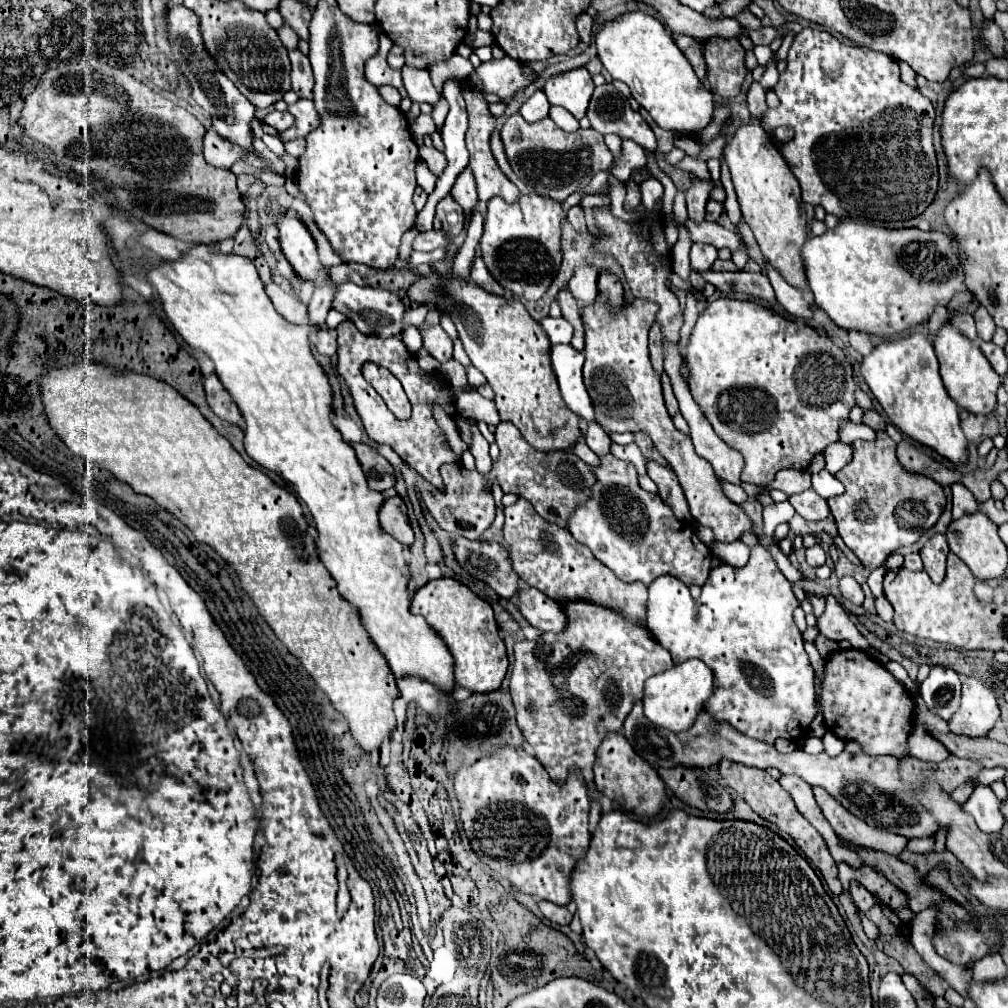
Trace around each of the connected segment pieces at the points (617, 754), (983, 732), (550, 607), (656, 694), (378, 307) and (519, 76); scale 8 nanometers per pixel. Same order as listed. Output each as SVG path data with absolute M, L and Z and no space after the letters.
M607 734L607 738L601 742L597 750L597 762L593 766L593 772L597 790L607 798L611 798L613 802L617 802L625 812L645 818L653 818L661 812L663 802L667 798L665 782L659 778L657 770L631 748L625 736Z
M961 676L963 694L957 714L951 716L949 730L953 734L979 738L987 736L999 720L999 706L993 692L973 676Z
M535 588L519 590L517 606L529 624L543 632L563 632L567 626L563 606Z
M693 658L683 664L673 666L667 672L651 676L645 682L643 710L645 710L645 716L655 726L667 728L671 732L681 732L681 730L687 730L695 722L695 718L703 710L703 704L709 698L709 694L713 694L713 674L705 666L705 662Z
M341 284L335 286L335 302L333 308L343 312L349 320L355 322L355 326L363 332L363 334L373 334L379 338L389 338L389 336L397 336L403 332L405 328L405 304L399 298L399 294L391 292L391 290L383 290L383 288L371 288L371 286L357 286L357 284Z
M509 56L501 60L489 60L479 64L471 76L469 82L477 86L483 92L497 94L499 98L511 98L519 88L525 88L531 78L523 74L521 64Z

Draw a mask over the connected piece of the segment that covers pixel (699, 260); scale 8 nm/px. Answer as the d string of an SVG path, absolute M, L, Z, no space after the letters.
M693 244L691 248L691 268L709 270L717 260L717 248L711 244Z

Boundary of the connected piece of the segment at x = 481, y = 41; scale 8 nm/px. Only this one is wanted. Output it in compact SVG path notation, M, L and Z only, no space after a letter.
M477 30L473 34L473 38L465 38L465 42L471 42L471 48L479 48L479 46L491 46L493 44L493 36L489 32L483 32L483 30Z

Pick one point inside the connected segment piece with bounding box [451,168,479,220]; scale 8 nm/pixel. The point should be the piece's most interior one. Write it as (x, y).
(464, 192)

